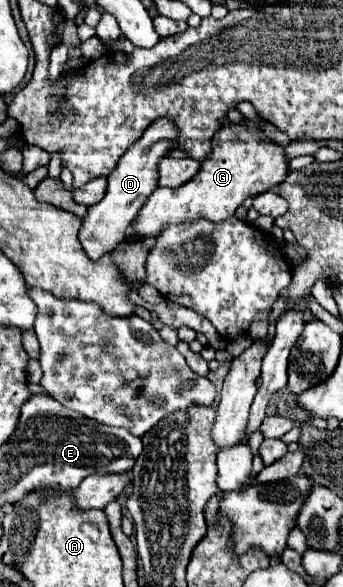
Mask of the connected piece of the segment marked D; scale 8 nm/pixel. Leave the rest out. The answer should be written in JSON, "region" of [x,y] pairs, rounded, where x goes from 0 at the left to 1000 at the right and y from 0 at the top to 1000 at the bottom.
{"region":[[[472,199],[455,203],[426,220],[414,237],[397,240],[367,257],[367,264],[356,264],[356,271],[344,274],[344,284],[315,298],[315,322],[309,322],[303,339],[257,356],[262,363],[251,366],[239,390],[233,390],[233,414],[262,441],[286,445],[297,434],[321,431],[362,407],[391,366],[402,366],[402,359],[414,356],[414,349],[426,346],[426,339],[443,332],[443,325],[461,315],[466,271],[484,267],[501,254],[513,254],[507,244],[496,244],[507,230],[519,230],[519,220],[507,216],[507,210]]]}

